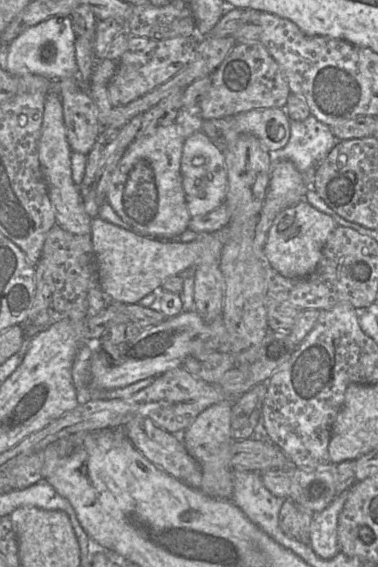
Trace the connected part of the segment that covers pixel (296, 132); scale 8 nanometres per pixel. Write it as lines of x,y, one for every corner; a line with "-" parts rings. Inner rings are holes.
309,115
304,121
289,121
290,137
286,146
269,152
271,169
275,160
291,161
297,170
309,176
338,142
330,128

